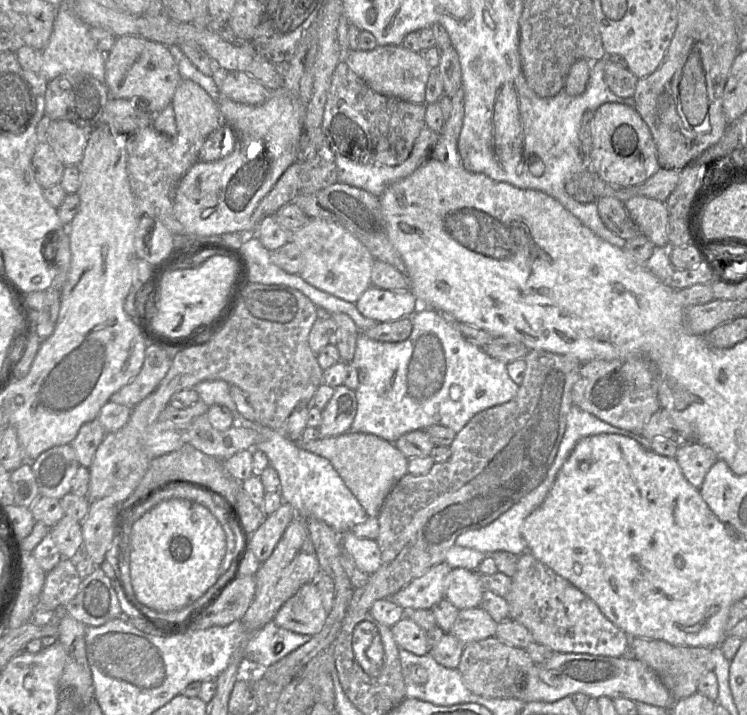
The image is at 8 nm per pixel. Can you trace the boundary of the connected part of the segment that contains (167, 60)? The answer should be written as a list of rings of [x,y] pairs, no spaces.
[[[126,35],[117,37],[114,46],[106,56],[105,84],[110,96],[119,99],[139,97],[135,105],[141,111],[149,111],[153,114],[162,111],[166,106],[172,103],[173,95],[181,80],[178,67],[169,48],[164,44],[140,36]]]

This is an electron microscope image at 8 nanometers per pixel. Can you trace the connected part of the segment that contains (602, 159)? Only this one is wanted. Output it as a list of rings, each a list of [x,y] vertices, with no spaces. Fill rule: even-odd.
[[[609,102],[594,112],[593,143],[588,168],[604,182],[623,188],[644,183],[660,169],[652,134],[634,107]]]

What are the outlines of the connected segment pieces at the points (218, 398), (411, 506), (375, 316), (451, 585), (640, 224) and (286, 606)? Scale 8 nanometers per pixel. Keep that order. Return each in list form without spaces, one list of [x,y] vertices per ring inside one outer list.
[[[223,380],[203,381],[195,385],[194,389],[202,400],[208,406],[223,405],[227,407],[233,414],[233,426],[248,426],[248,424],[256,423],[249,422],[243,419],[236,408],[236,405],[230,394],[230,384]]]
[[[530,350],[525,357],[526,371],[524,379],[519,386],[516,396],[510,401],[493,406],[477,413],[466,424],[465,427],[457,433],[450,447],[451,456],[445,462],[435,462],[430,471],[423,475],[412,475],[406,473],[390,490],[386,496],[379,515],[379,534],[376,542],[381,552],[381,565],[373,574],[369,576],[368,582],[357,589],[354,589],[346,614],[348,613],[365,613],[368,612],[372,604],[379,599],[390,598],[393,594],[404,588],[413,579],[421,577],[432,566],[444,561],[447,552],[454,545],[457,537],[464,532],[480,529],[487,526],[500,515],[509,510],[513,505],[518,503],[523,497],[537,488],[546,478],[547,472],[556,457],[560,442],[563,438],[566,428],[566,418],[573,405],[572,389],[579,377],[582,363],[575,357],[556,354],[544,350]]]
[[[372,285],[363,292],[355,305],[364,317],[377,322],[411,317],[420,308],[410,290],[390,291]]]
[[[455,568],[445,580],[444,598],[459,610],[478,607],[483,593],[478,571]]]
[[[636,196],[626,200],[624,206],[640,233],[647,237],[655,247],[670,247],[669,212],[665,202]]]
[[[309,582],[281,606],[272,621],[281,628],[313,636],[320,632],[327,615],[315,582]]]

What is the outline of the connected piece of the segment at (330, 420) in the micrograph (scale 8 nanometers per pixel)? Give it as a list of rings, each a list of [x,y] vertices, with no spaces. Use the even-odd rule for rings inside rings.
[[[343,384],[337,386],[333,396],[321,412],[322,421],[318,428],[320,437],[334,437],[348,432],[356,411],[355,391]]]

